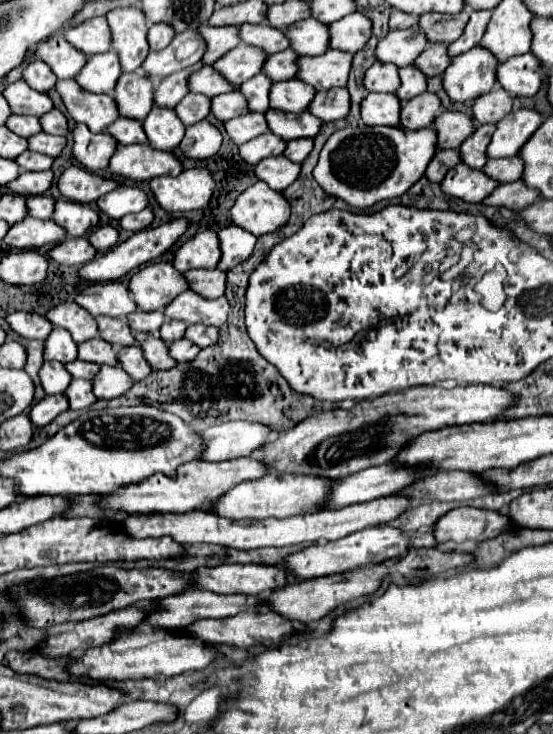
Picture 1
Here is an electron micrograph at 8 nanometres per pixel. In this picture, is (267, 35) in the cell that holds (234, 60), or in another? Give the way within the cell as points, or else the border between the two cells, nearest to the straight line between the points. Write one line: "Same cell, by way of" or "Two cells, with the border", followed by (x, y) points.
Two cells, with the border (242, 42), (245, 43), (245, 45), (252, 45), (255, 46), (257, 49), (262, 49), (266, 54), (269, 55)

